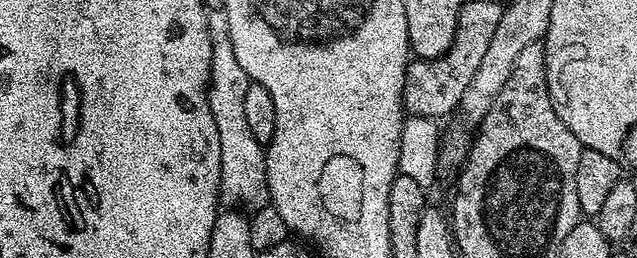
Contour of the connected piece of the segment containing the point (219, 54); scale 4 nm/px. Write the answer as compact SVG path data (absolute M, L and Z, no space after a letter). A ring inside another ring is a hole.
M213 30L208 100L210 113L214 113L214 125L218 125L218 145L222 145L220 194L225 204L239 205L245 212L251 213L260 207L269 206L270 200L264 160L266 147L255 139L246 121L245 98L249 82L246 69L242 69L234 53L234 45L230 45L227 30Z

